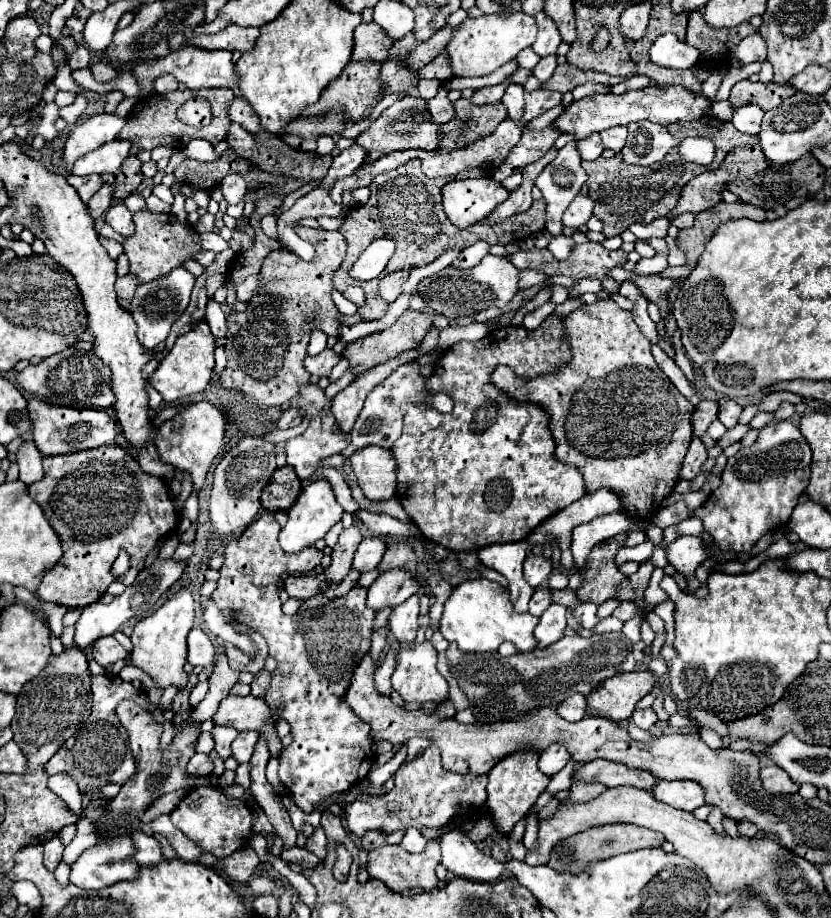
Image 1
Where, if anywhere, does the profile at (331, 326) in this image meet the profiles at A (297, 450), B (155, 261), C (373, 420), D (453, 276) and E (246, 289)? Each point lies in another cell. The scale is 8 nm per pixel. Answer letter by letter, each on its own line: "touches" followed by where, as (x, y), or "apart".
A: touches (301, 386)
B: apart
C: apart
D: apart
E: touches (255, 289)

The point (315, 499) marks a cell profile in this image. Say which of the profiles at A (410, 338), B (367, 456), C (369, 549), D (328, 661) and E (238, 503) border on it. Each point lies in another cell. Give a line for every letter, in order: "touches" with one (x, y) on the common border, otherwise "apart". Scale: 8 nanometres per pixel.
A: apart
B: apart
C: apart
D: touches (285, 550)
E: apart

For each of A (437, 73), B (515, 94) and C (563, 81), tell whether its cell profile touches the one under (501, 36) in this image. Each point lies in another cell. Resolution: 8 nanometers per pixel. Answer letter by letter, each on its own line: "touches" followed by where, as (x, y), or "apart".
A: touches (449, 63)
B: apart
C: apart

